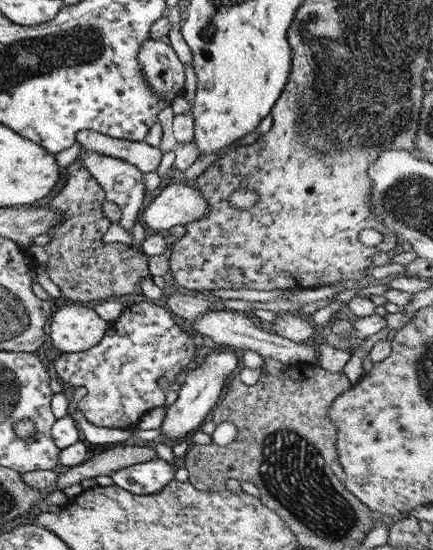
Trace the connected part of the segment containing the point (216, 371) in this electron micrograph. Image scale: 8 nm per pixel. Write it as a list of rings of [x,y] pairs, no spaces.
[[[230,352],[209,353],[203,362],[190,369],[185,375],[180,389],[177,391],[177,398],[171,405],[166,406],[166,414],[160,425],[160,433],[166,437],[167,444],[173,444],[185,439],[196,427],[201,426],[202,420],[208,410],[215,409],[220,394],[223,394],[224,380],[228,374],[236,368],[236,355]]]

